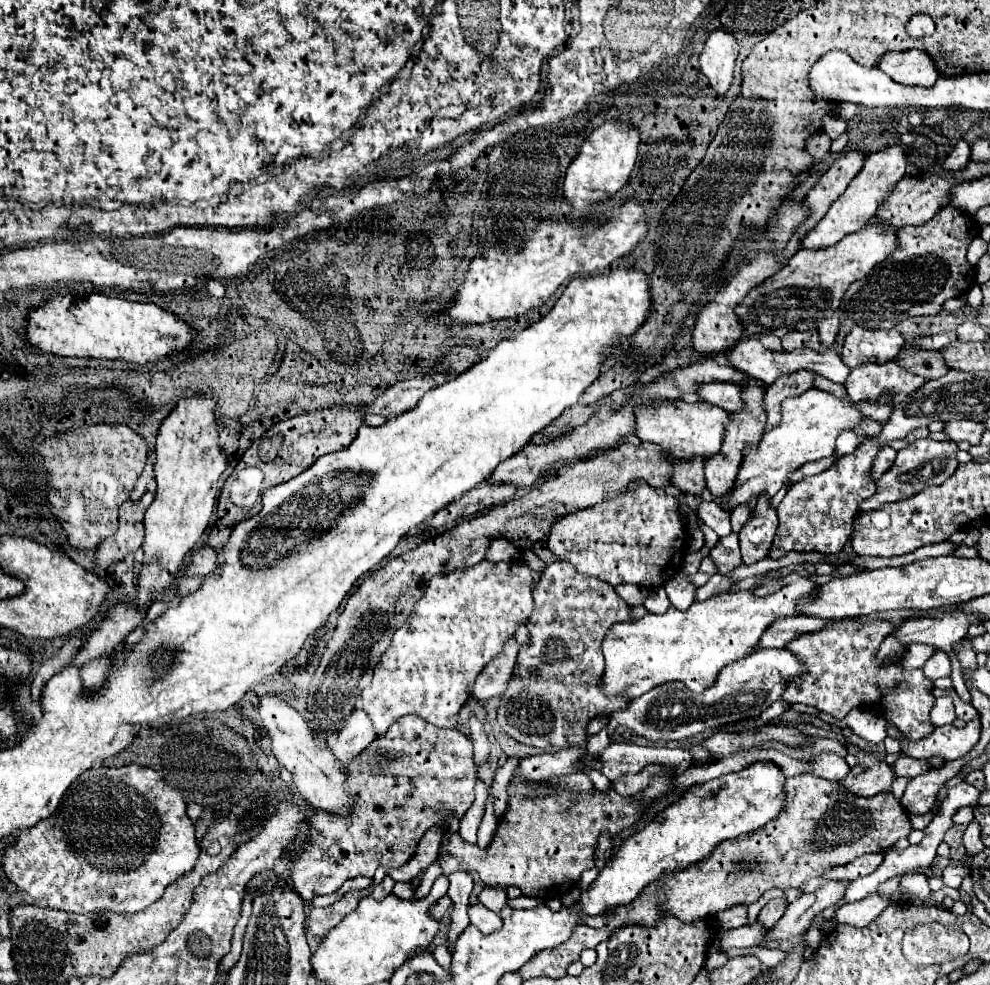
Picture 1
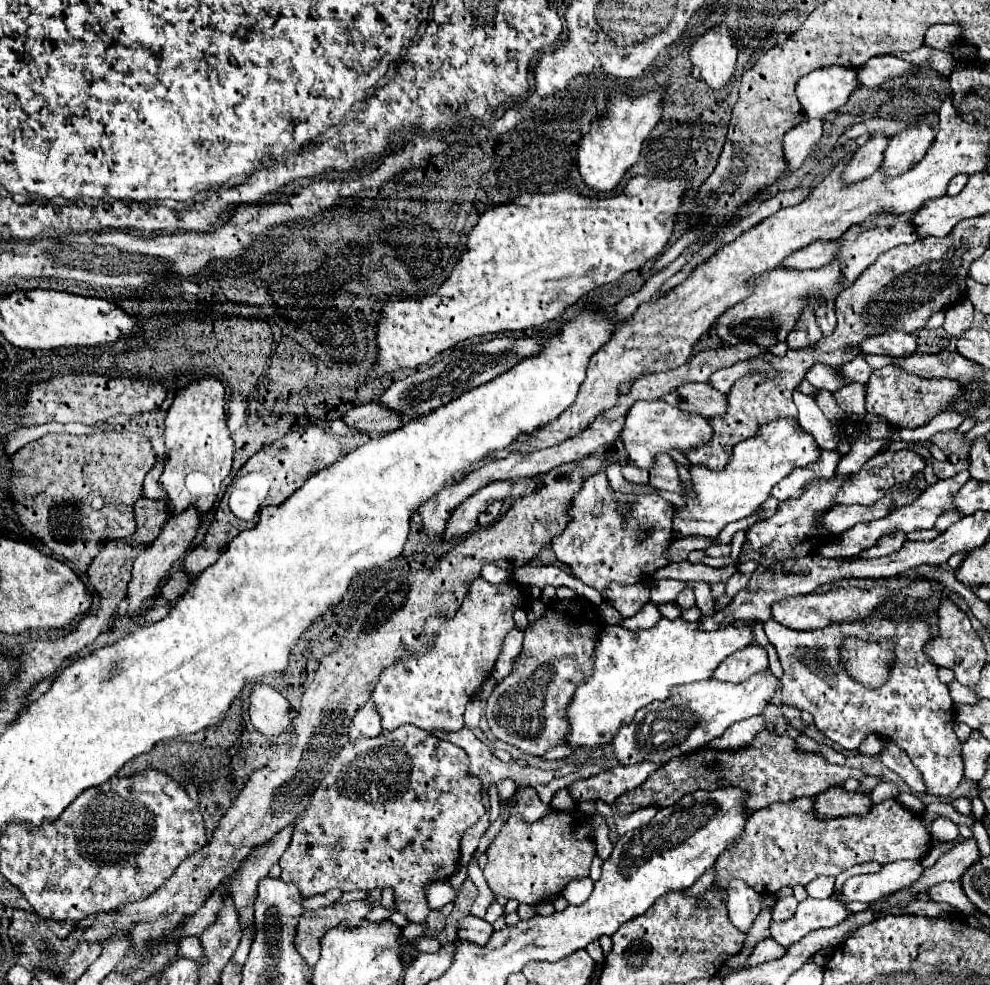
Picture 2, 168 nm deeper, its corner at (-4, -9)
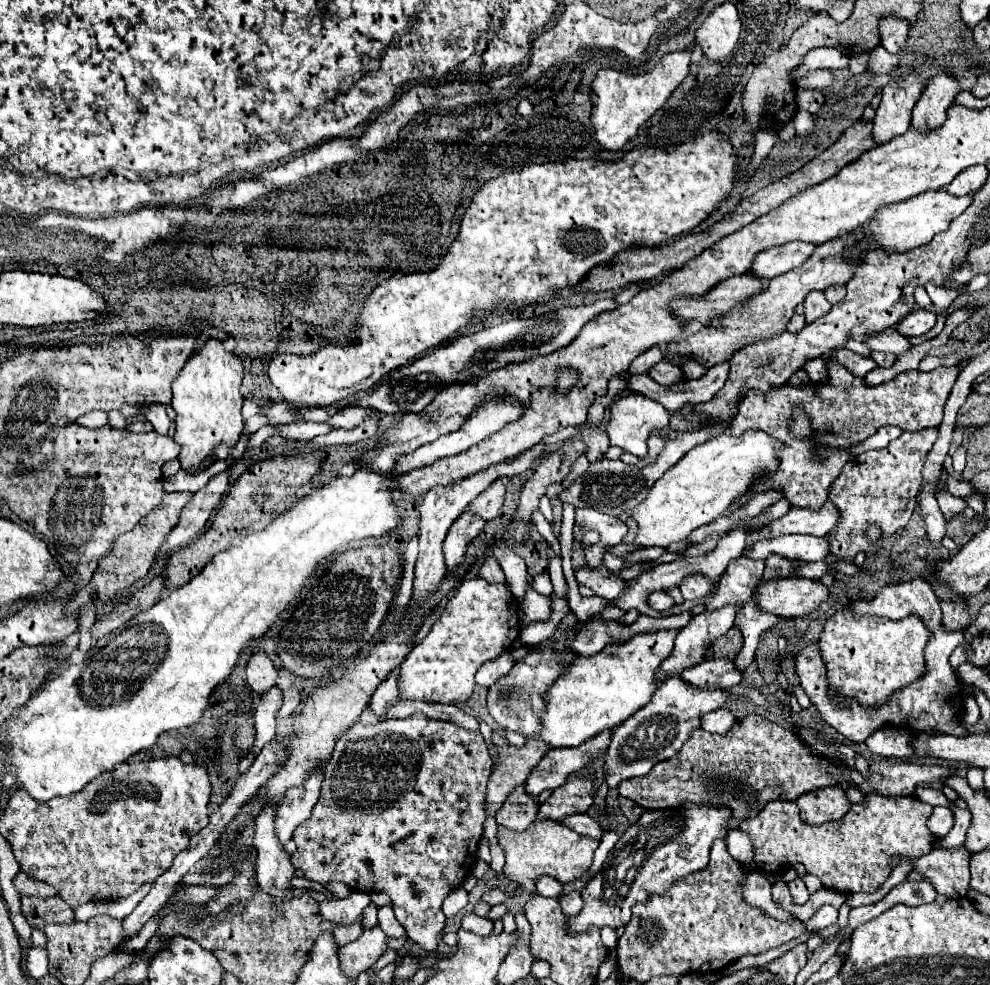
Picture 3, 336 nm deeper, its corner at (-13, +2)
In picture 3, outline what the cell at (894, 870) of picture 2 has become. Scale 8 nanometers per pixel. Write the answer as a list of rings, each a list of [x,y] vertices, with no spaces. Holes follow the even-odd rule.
[[[934,848],[930,854],[924,854],[920,858],[892,856],[890,868],[894,870],[900,862],[910,862],[918,874],[930,880],[930,884],[938,894],[954,898],[954,896],[966,896],[970,888],[968,860],[970,852],[966,852],[966,848],[954,848],[954,850]]]

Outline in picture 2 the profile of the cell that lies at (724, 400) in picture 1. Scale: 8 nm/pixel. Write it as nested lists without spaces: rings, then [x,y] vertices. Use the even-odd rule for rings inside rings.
[[[691,383],[669,395],[663,395],[663,401],[681,409],[701,415],[705,419],[713,415],[723,415],[727,409],[727,395],[713,391],[709,383]]]

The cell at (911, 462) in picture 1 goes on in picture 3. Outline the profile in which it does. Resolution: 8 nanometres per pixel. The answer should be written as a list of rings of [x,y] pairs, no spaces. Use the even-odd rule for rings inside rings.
[[[826,500],[822,508],[810,510],[810,508],[790,508],[790,512],[772,524],[768,524],[764,530],[750,536],[750,544],[764,538],[776,538],[780,534],[810,534],[810,536],[826,536],[834,524],[840,520],[838,508]]]

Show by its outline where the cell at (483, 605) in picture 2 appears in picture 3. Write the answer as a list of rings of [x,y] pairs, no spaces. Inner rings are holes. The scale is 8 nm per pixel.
[[[480,576],[464,580],[430,634],[402,662],[402,672],[398,674],[400,700],[468,702],[474,692],[476,670],[484,662],[502,656],[518,632],[518,600],[506,584],[490,584]]]

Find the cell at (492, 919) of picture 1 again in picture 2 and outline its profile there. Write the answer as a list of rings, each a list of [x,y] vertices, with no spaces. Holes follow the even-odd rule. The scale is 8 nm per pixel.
[[[467,915],[457,923],[457,939],[469,941],[481,947],[489,941],[491,933],[493,933],[493,927],[485,919],[479,919],[473,915]]]

